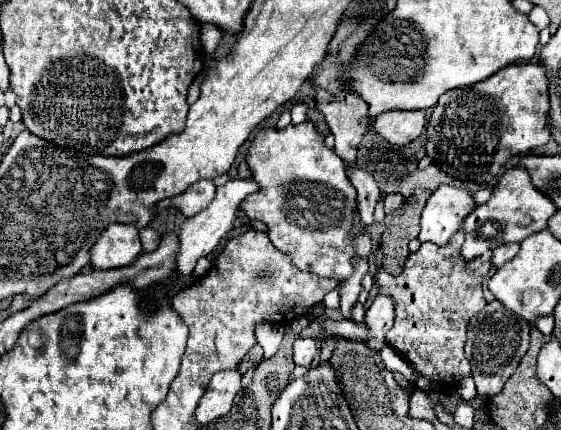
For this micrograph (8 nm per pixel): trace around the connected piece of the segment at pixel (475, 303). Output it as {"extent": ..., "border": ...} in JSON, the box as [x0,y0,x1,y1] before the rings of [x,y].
{"extent":[375,231,493,387],"border":[[[459,231],[441,247],[435,243],[421,243],[421,249],[409,255],[401,275],[393,277],[381,269],[375,275],[379,293],[395,301],[395,323],[387,331],[387,345],[409,359],[415,371],[437,387],[455,385],[459,379],[471,375],[471,365],[463,355],[467,323],[487,305],[481,283],[491,267],[493,253],[487,251],[471,263],[465,263],[459,255],[463,239],[465,233]]]}

